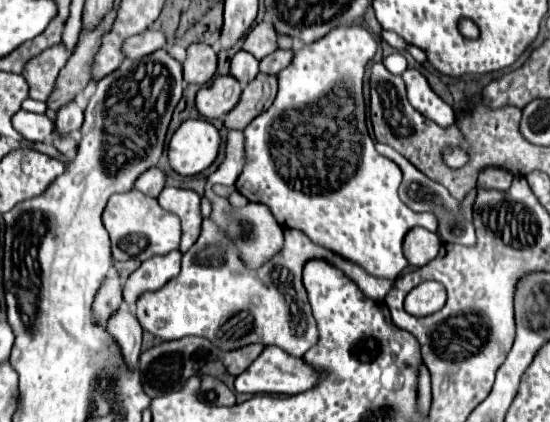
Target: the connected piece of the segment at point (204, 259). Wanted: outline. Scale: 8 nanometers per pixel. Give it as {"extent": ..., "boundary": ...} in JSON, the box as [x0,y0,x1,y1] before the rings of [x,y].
{"extent":[138,218,394,356],"boundary":[[[206,218],[202,222],[200,238],[182,258],[182,272],[160,290],[144,292],[138,298],[138,320],[144,330],[164,340],[202,336],[216,348],[224,350],[236,350],[246,344],[260,342],[264,346],[278,346],[290,354],[304,356],[318,340],[316,322],[302,286],[302,266],[310,258],[324,258],[332,266],[340,268],[378,302],[382,302],[394,286],[394,280],[376,278],[364,272],[358,264],[314,244],[302,230],[292,228],[284,228],[282,250],[260,268],[252,270],[242,262],[232,238],[212,218]]]}

